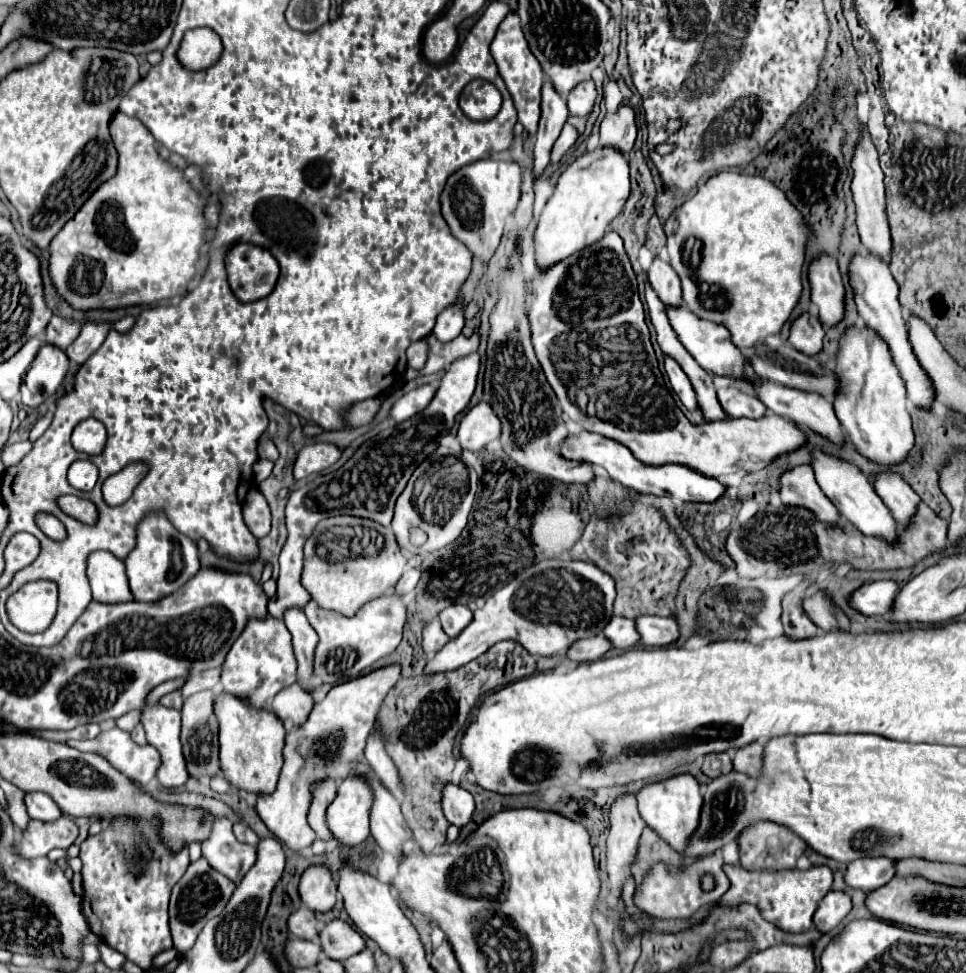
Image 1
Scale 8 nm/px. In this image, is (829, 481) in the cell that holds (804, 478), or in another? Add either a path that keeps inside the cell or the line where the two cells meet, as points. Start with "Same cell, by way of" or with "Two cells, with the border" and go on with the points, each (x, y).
Two cells, with the border (811, 465), (814, 470), (816, 483), (824, 492), (824, 495), (832, 501), (838, 513), (840, 513), (842, 521)

